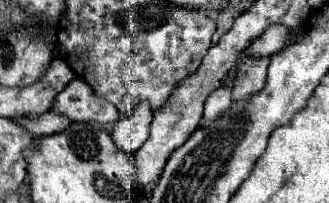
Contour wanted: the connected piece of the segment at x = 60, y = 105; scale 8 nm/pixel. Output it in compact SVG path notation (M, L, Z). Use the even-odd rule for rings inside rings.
M81 78L71 80L65 90L61 94L57 94L51 110L55 110L57 114L67 116L73 122L117 122L119 120L119 110L93 94L91 86L87 86L87 82L83 82Z

